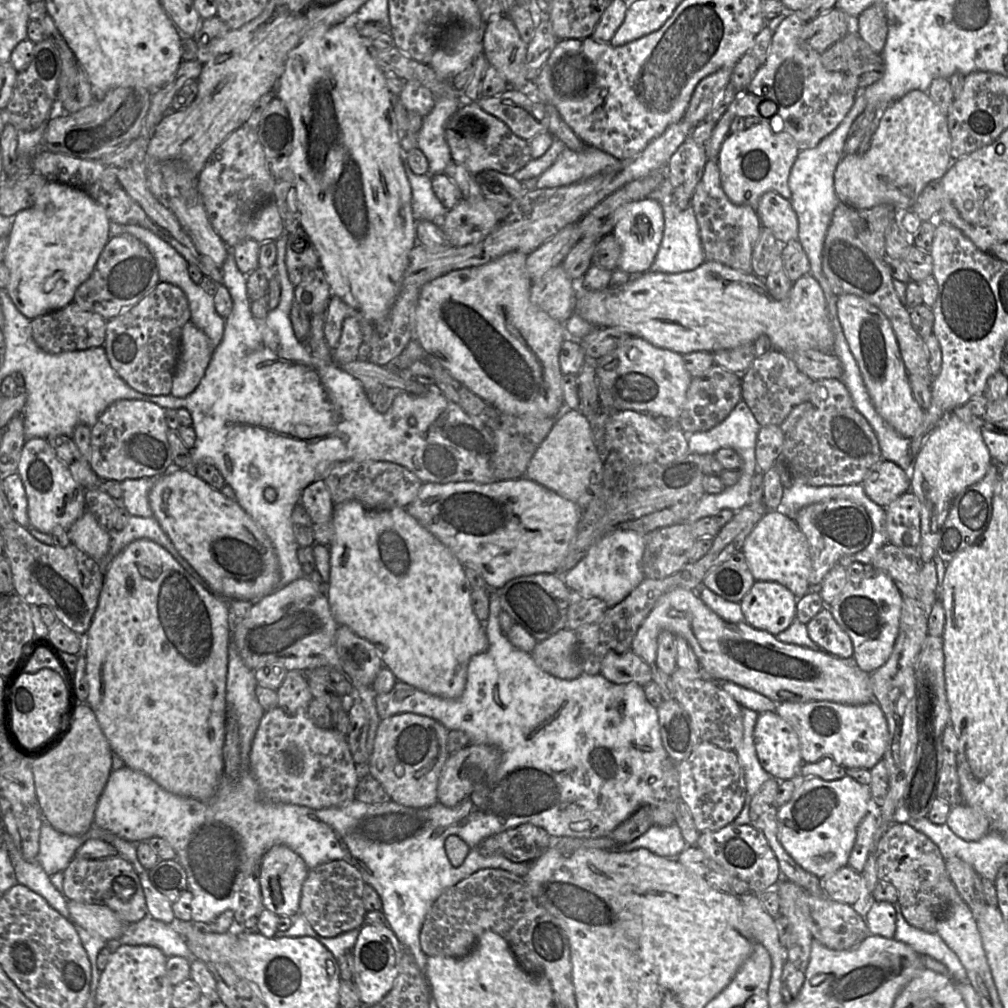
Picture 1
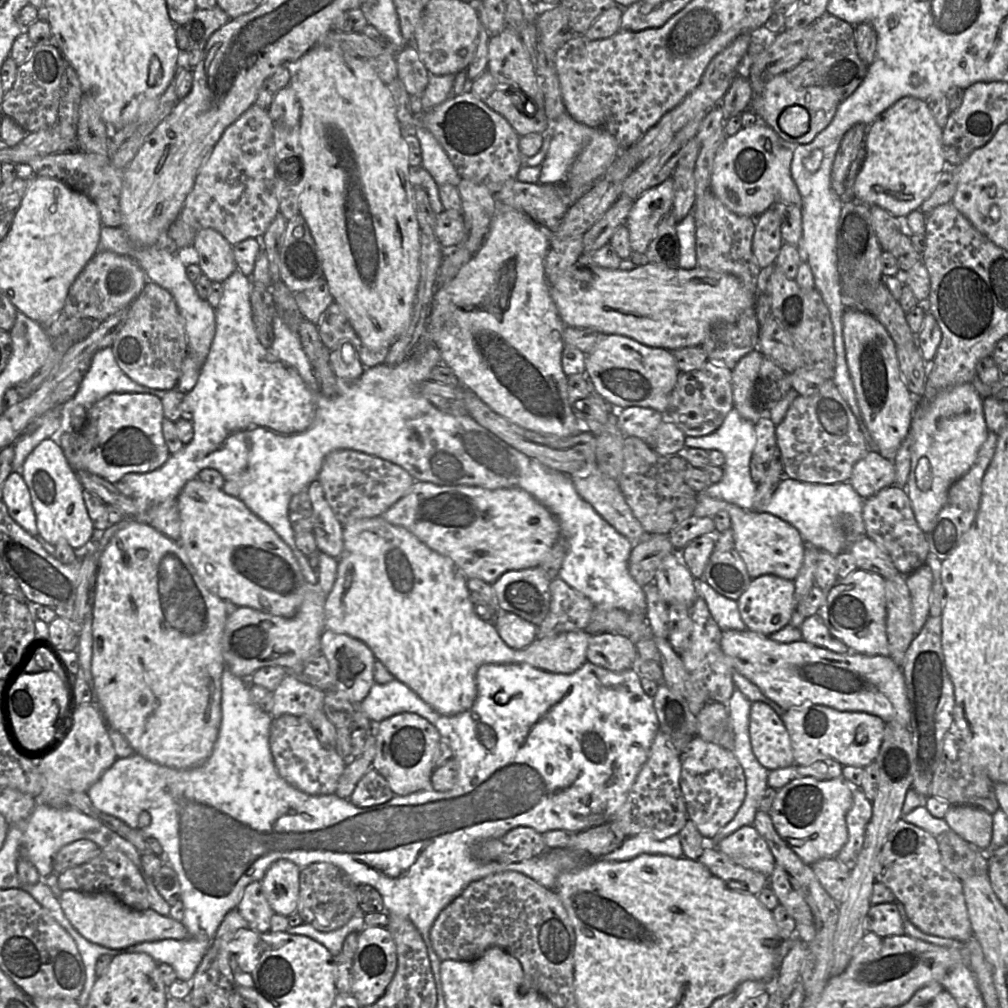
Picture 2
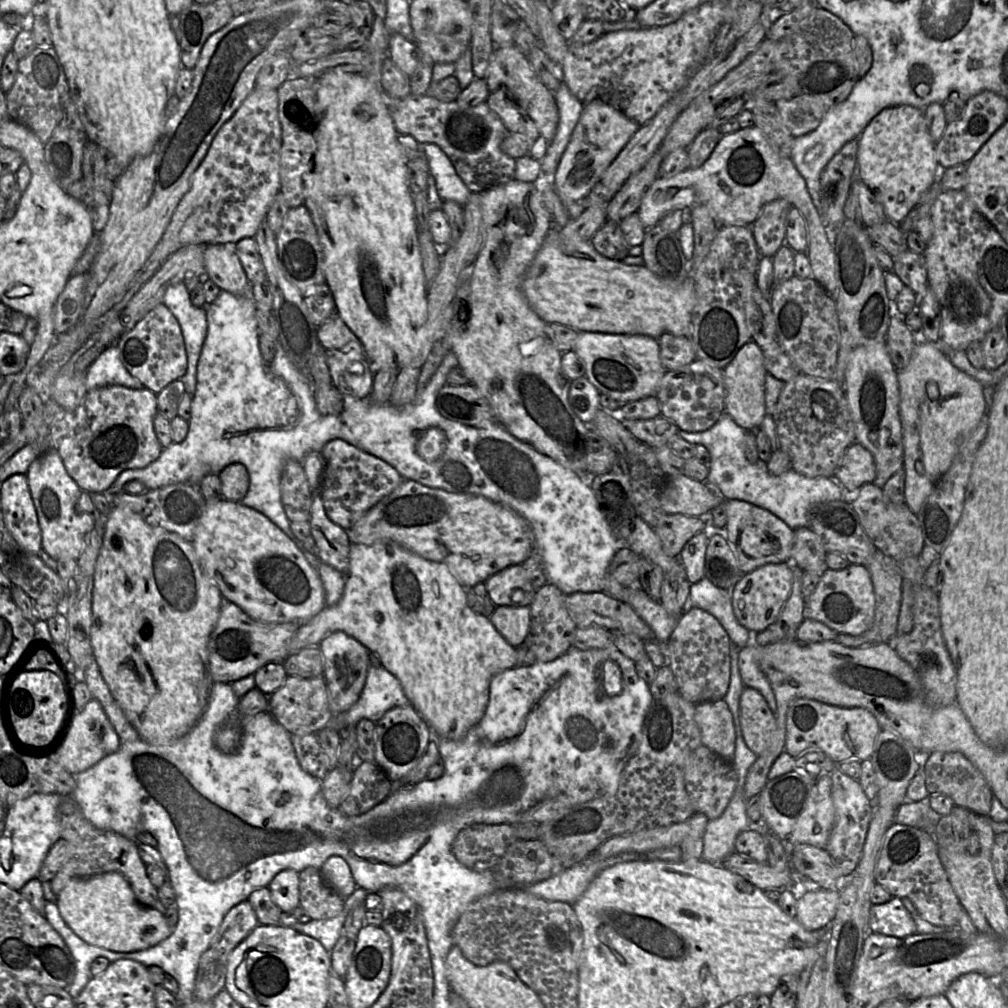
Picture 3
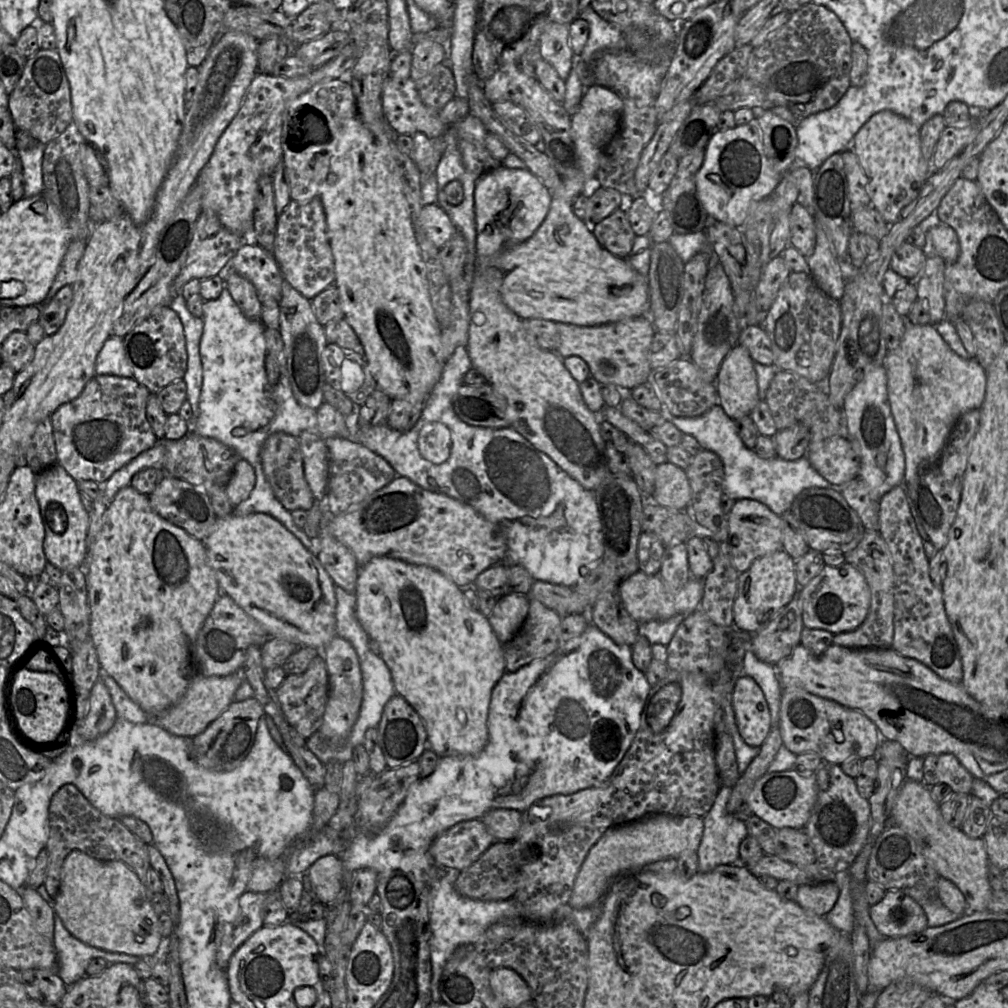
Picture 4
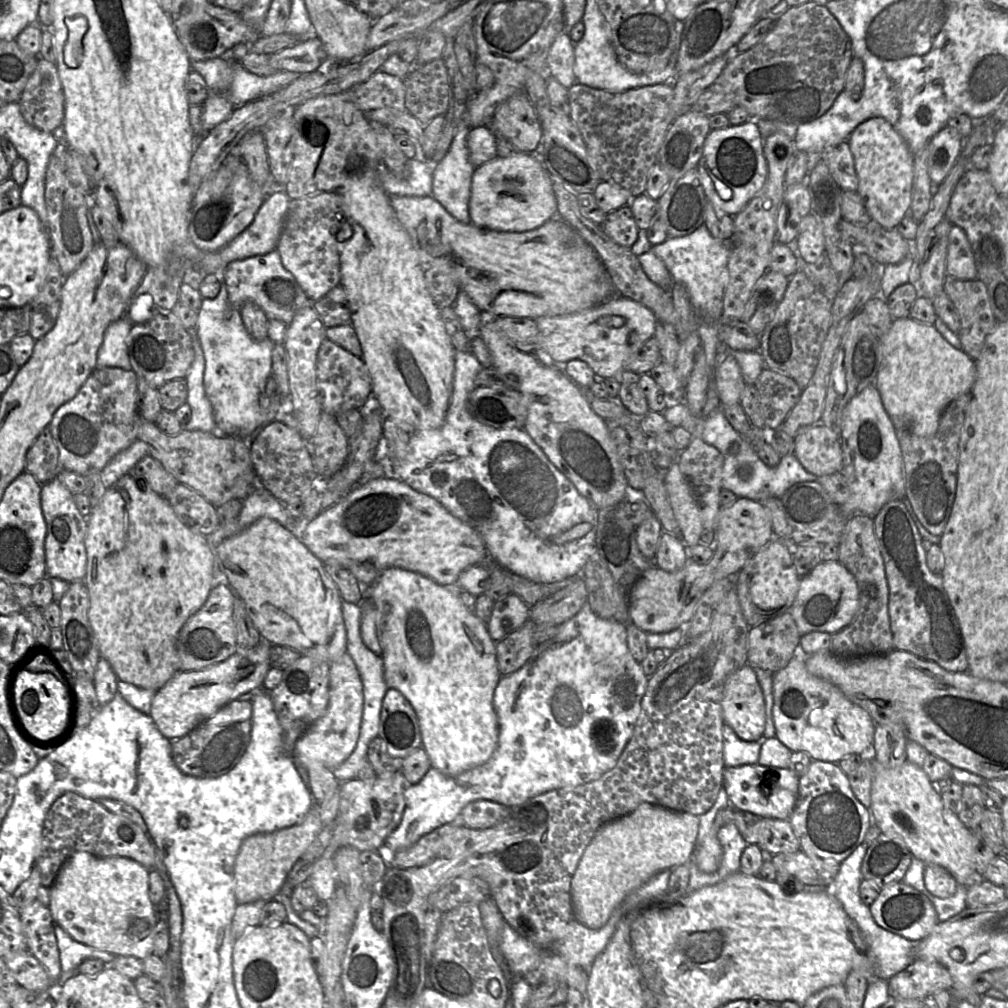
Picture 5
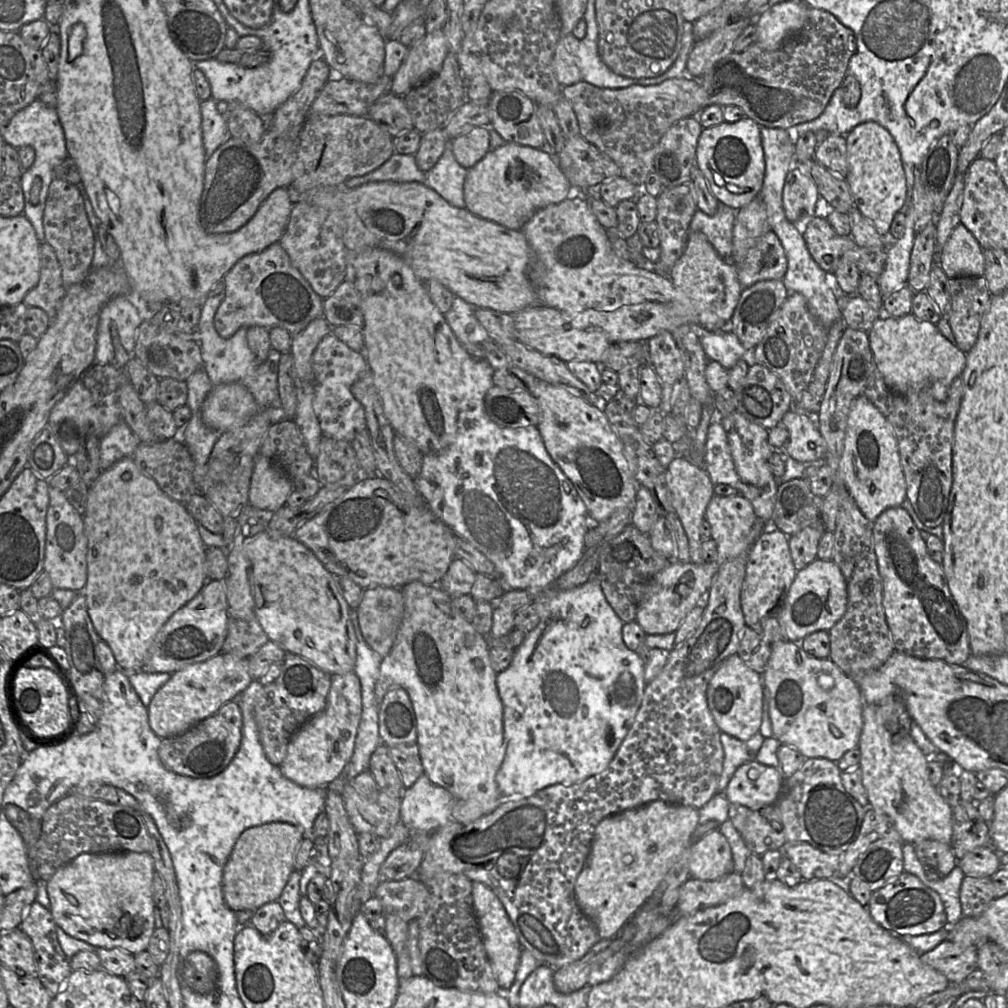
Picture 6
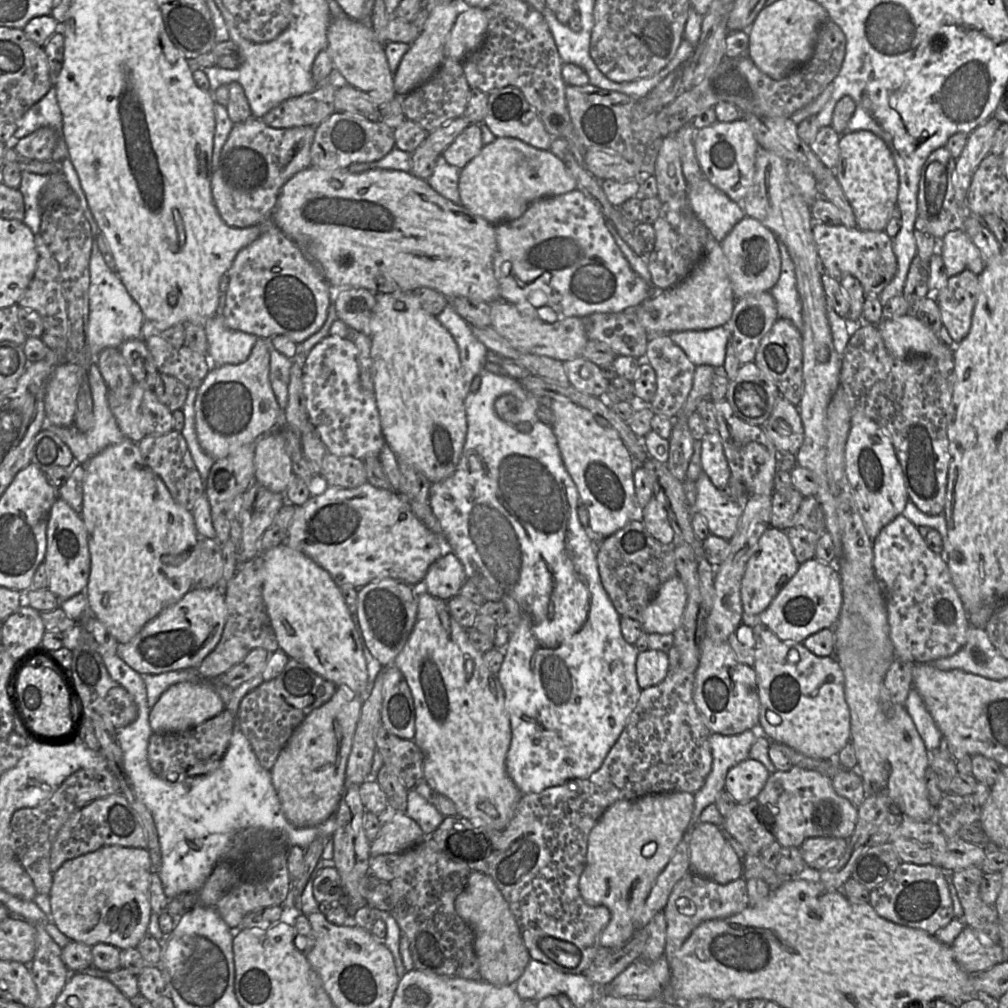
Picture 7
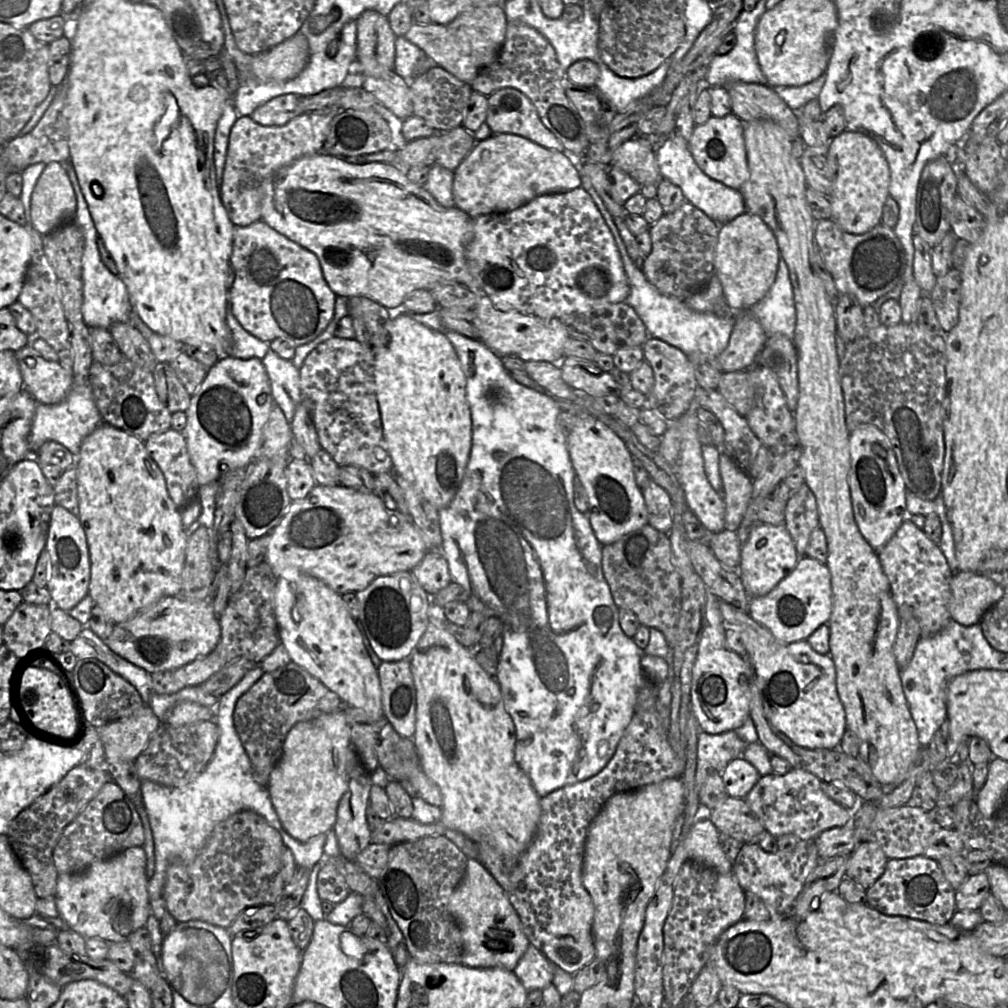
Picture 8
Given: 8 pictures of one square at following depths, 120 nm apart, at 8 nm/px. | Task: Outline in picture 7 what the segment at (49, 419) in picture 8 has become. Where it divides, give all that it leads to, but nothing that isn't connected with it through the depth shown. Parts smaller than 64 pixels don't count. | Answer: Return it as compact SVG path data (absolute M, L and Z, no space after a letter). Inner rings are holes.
M93 363L89 369L88 380L93 401L94 419L92 428L88 432L82 433L77 429L75 424L69 427L60 427L47 422L44 425L44 429L49 429L54 432L70 448L75 458L75 463L82 465L85 465L92 457L103 451L105 448L118 444L126 439L110 410L107 398L108 387L106 386L96 363Z

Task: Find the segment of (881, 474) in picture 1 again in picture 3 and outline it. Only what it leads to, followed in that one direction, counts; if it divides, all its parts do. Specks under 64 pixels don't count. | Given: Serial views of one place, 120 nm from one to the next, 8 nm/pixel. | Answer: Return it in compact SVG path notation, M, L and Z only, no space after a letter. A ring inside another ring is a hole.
M854 442L845 451L834 475L834 479L849 491L857 491L876 478L876 464L873 455L863 445Z

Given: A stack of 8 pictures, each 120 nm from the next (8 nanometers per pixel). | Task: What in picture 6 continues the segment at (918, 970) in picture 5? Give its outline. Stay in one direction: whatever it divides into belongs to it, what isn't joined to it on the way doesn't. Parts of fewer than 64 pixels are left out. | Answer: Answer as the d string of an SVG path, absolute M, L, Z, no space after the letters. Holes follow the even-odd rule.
M944 940L933 950L921 954L921 960L944 974L950 983L958 983L977 970L977 947L961 948Z

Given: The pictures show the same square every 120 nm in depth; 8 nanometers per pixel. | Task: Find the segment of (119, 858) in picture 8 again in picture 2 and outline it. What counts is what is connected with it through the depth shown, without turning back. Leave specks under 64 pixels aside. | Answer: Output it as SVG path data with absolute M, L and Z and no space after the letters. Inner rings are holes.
M75 890L62 891L60 906L72 926L88 941L110 949L122 949L143 942L165 939L184 940L188 931L181 921L162 916L152 909L133 910L113 894L83 893Z

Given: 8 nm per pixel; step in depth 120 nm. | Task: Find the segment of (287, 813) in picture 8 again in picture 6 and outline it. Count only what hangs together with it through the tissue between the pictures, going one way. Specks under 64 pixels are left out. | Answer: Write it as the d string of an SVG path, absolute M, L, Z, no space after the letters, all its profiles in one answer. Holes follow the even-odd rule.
M355 672L332 675L325 709L311 717L291 737L286 757L279 765L289 780L306 788L327 787L344 775L355 746L362 714L361 684Z

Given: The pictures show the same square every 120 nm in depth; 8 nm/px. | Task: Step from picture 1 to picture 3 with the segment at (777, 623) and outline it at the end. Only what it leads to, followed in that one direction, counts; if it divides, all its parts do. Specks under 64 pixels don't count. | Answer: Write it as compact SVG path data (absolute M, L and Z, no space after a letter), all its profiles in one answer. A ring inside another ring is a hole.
M790 562L766 564L743 575L731 592L735 617L754 637L776 621L789 599L792 586L793 564Z

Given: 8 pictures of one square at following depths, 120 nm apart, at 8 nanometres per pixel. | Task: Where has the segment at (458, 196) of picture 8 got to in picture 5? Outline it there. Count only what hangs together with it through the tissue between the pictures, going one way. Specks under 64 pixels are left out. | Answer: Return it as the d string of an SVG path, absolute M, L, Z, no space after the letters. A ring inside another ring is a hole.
M514 150L508 157L496 156L476 167L469 201L471 223L501 232L525 232L557 216L557 202L549 173L534 153Z

